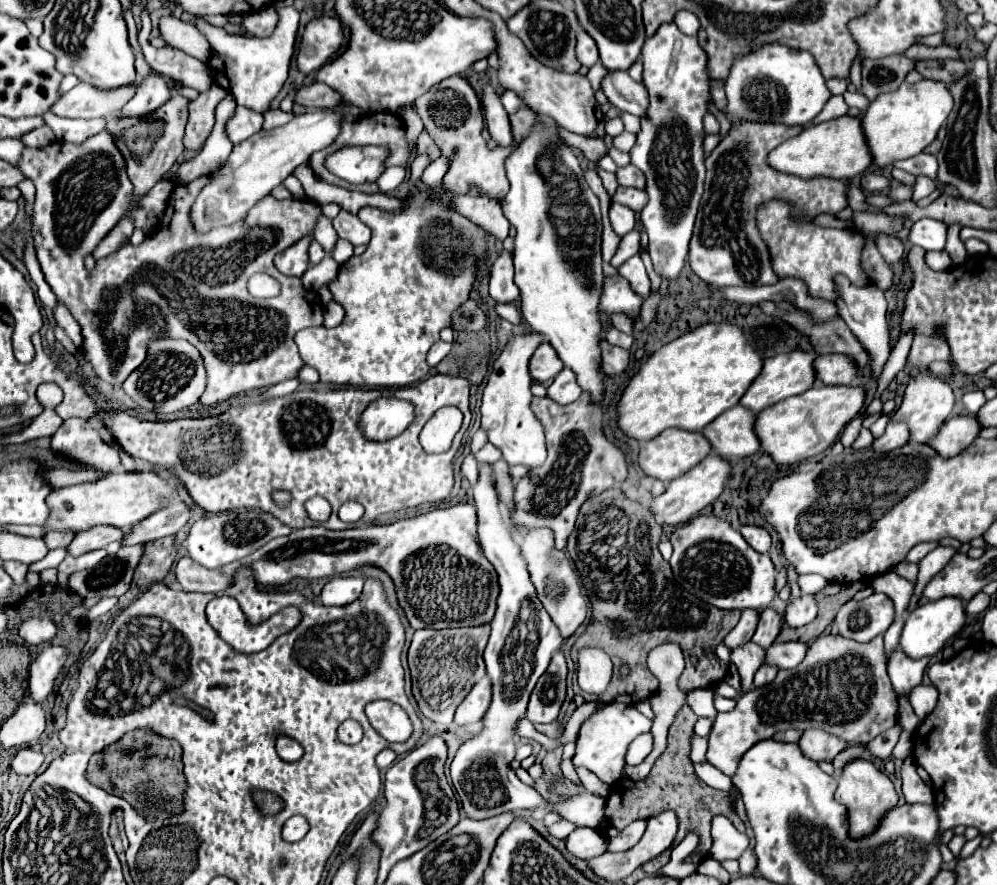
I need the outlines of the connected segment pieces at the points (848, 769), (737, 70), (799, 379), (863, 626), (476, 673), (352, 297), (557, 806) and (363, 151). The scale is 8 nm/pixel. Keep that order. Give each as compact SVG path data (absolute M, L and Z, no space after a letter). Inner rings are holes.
M856 758L848 762L842 770L842 776L838 778L838 790L836 790L836 800L844 804L850 812L850 836L866 836L870 834L882 816L882 812L890 810L890 806L898 804L898 794L894 790L892 780L880 772L870 760Z
M764 44L746 56L736 56L730 74L724 80L724 90L728 102L726 116L730 120L772 122L784 126L804 126L812 122L832 96L814 56L782 44Z
M798 350L790 352L790 354L778 354L778 356L766 358L764 366L762 366L762 372L750 384L746 394L740 398L740 404L744 408L750 408L750 412L758 414L764 408L768 408L768 406L772 406L772 404L776 404L776 402L780 402L784 398L806 392L808 388L814 386L814 374L810 372L810 360L814 360L812 352L798 352Z
M872 594L864 600L848 600L836 614L834 624L844 638L868 642L888 630L894 620L892 600L886 594Z
M480 624L472 628L452 628L452 630L416 630L412 636L412 646L408 650L408 666L412 674L412 694L418 702L420 712L428 720L450 724L458 704L466 698L472 686L486 674L482 664L482 652L488 642L490 626ZM428 644L428 652L420 652Z
M432 190L432 192L422 192L422 194L412 196L410 198L410 206L402 214L388 214L388 212L372 208L372 206L364 206L358 212L360 220L372 230L372 240L366 246L366 252L360 254L360 256L352 256L346 264L342 264L340 270L338 270L336 280L328 284L334 300L340 302L344 306L344 310L346 310L344 320L336 328L325 328L324 326L311 327L310 330L298 332L296 338L294 338L298 348L300 348L300 356L302 356L304 364L308 364L308 366L312 366L312 368L316 368L320 372L320 382L338 384L338 386L350 384L350 386L356 386L356 388L362 388L362 386L364 388L402 388L402 386L410 386L414 382L420 382L422 378L426 378L426 374L430 372L430 366L426 362L426 354L428 354L430 346L440 340L438 332L452 324L452 314L462 306L462 302L468 300L468 294L470 294L472 284L474 284L474 276L478 272L478 262L484 260L484 256L488 252L488 234L480 226L472 224L468 218L460 216L458 212L448 210L446 208L448 206L448 198L450 198L448 192L440 194L440 192Z
M580 792L570 798L552 802L552 808L554 808L554 812L566 816L576 826L598 828L606 822L606 816L604 816L606 800L596 794L590 794L590 792Z
M388 146L344 148L326 158L326 168L346 182L364 184L376 182L384 172L384 162L390 156Z

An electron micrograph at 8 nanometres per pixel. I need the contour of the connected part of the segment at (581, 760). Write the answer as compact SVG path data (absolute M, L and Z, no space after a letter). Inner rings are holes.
M600 702L598 710L590 716L590 720L582 722L580 734L576 740L576 754L572 762L576 766L584 766L592 770L602 782L614 784L622 776L624 768L624 756L628 750L628 744L632 742L632 736L638 736L640 732L650 732L652 720L642 716L632 704L605 704Z

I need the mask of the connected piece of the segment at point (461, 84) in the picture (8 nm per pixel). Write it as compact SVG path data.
M450 76L436 86L432 86L426 94L414 100L414 110L420 116L424 130L432 136L434 144L440 148L442 156L450 160L448 172L442 178L442 188L452 190L454 194L468 194L470 188L478 188L480 196L502 200L508 192L506 172L502 162L510 154L510 150L490 150L486 140L482 138L484 116L482 102L470 82L464 76Z

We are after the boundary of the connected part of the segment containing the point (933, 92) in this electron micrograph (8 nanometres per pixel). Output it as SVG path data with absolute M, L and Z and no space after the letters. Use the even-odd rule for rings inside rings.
M920 80L916 84L904 82L902 88L872 100L860 120L872 154L872 166L880 170L892 168L896 160L906 160L920 154L936 138L938 128L946 122L952 106L954 102L946 84L934 84L932 80Z

